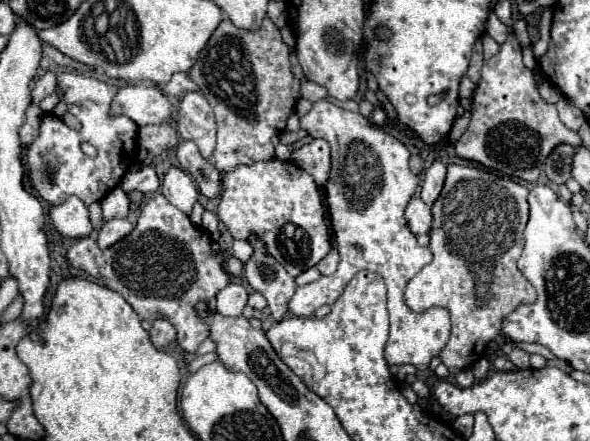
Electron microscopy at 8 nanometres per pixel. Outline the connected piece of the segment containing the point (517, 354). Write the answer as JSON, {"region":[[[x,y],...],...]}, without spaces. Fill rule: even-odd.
{"region":[[[514,348],[514,350],[512,350],[512,354],[510,354],[508,358],[514,362],[514,366],[516,366],[518,370],[524,370],[524,368],[528,368],[528,366],[530,366],[530,364],[528,364],[530,354],[526,354],[526,352],[518,350],[518,348]]]}

